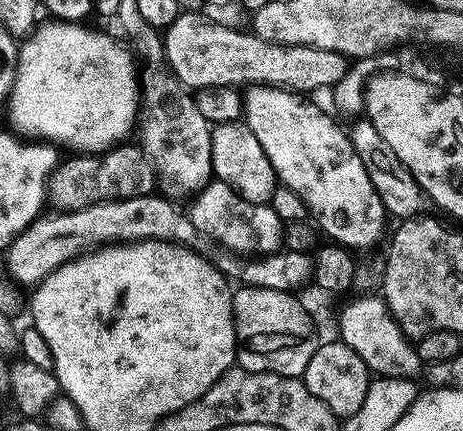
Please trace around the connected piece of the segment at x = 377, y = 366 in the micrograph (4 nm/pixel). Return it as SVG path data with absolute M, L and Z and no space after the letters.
M364 296L348 303L340 314L338 326L340 340L364 360L371 373L381 377L408 379L415 379L416 374L421 373L423 362L419 360L415 345L399 328L381 297Z

